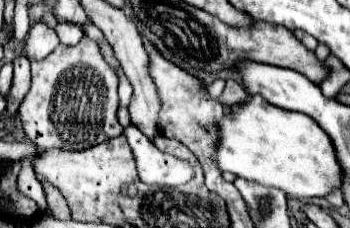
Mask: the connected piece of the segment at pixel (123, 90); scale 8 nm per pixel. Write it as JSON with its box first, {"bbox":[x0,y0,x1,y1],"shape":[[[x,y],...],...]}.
{"bbox":[118,68,133,107],"shape":[[[122,68],[119,70],[119,86],[118,86],[118,95],[119,95],[119,107],[128,107],[131,101],[131,96],[133,93],[133,88],[129,83],[128,79],[125,77]]]}

